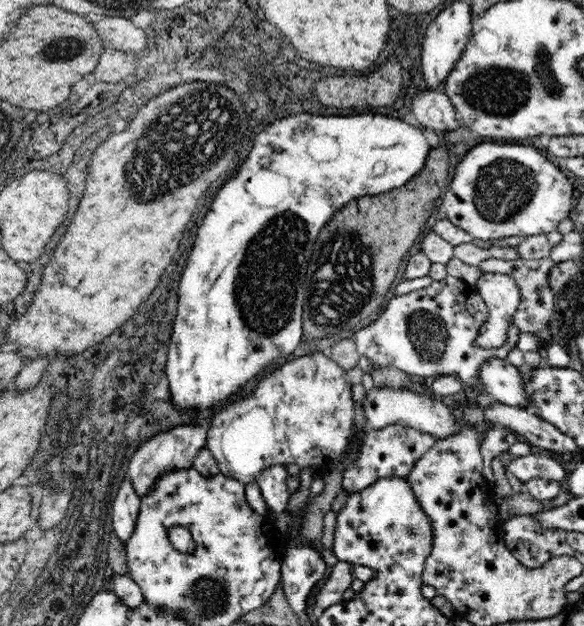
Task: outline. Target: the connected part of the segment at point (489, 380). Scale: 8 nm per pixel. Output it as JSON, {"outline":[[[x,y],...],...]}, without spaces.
{"outline":[[[488,358],[480,368],[480,383],[484,385],[486,393],[502,404],[523,409],[530,404],[520,367],[506,359]]]}

